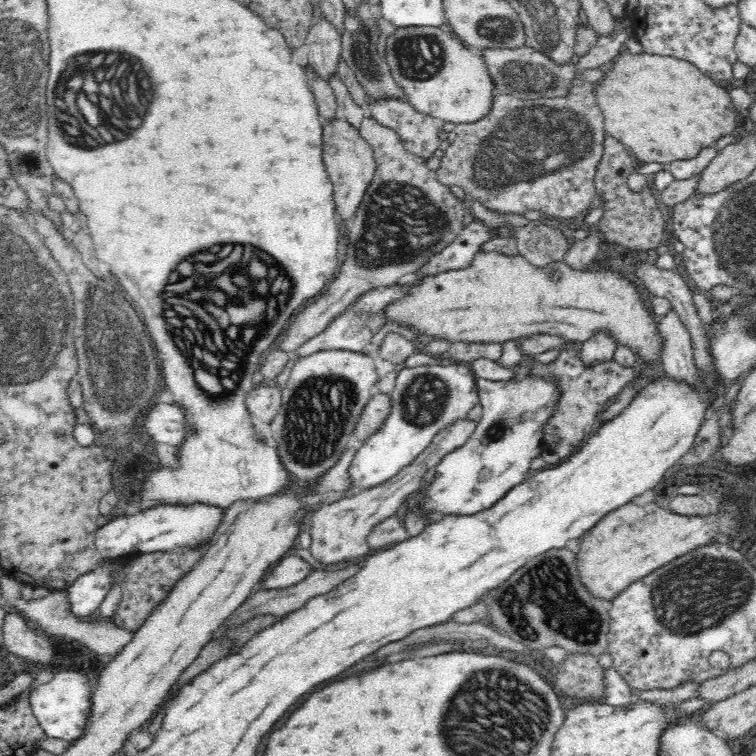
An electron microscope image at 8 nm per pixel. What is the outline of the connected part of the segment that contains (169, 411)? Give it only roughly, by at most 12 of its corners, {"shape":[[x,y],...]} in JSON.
{"shape":[[156,404],[142,423],[155,443],[177,446],[194,430],[178,404]]}

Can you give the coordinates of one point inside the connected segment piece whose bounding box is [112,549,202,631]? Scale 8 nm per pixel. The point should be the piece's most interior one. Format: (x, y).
(150, 576)

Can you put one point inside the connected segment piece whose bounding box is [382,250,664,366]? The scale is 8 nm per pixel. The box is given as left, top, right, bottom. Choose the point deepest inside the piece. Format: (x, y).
(499, 297)

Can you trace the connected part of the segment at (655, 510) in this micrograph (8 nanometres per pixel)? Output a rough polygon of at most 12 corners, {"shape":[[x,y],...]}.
{"shape":[[628,502],[582,535],[582,586],[611,602],[694,547],[736,538],[743,504],[691,517]]}

